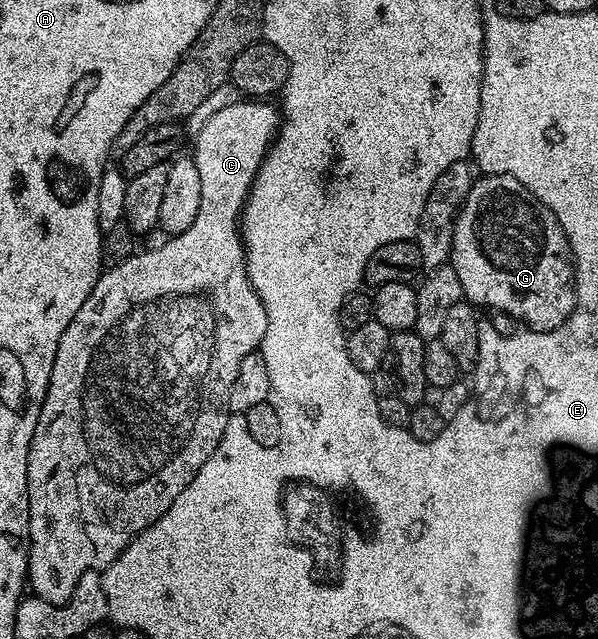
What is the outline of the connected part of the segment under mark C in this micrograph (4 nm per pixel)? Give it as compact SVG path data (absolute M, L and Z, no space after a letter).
M239 101L221 109L214 117L206 121L200 131L195 132L196 148L190 151L190 158L198 165L198 177L202 180L202 205L198 205L198 217L194 217L194 225L180 235L171 236L161 247L152 247L149 251L140 251L129 259L121 261L101 274L100 280L94 285L90 297L74 313L70 325L62 333L62 341L58 341L58 353L54 353L54 369L50 369L50 385L46 389L44 404L38 417L38 425L34 429L34 437L28 454L28 520L30 521L30 537L28 538L28 577L27 582L34 590L35 598L44 599L47 603L66 603L72 598L74 589L87 571L100 571L109 567L115 559L128 548L133 539L138 538L144 530L170 505L174 505L174 497L194 481L198 469L210 461L210 453L218 449L218 441L222 441L222 433L226 433L226 421L230 414L228 398L230 385L234 385L234 377L238 377L238 369L242 360L259 348L264 339L268 318L266 309L254 289L244 264L244 241L240 238L240 215L244 212L244 204L252 191L252 182L268 155L268 149L276 138L282 115L268 101Z

